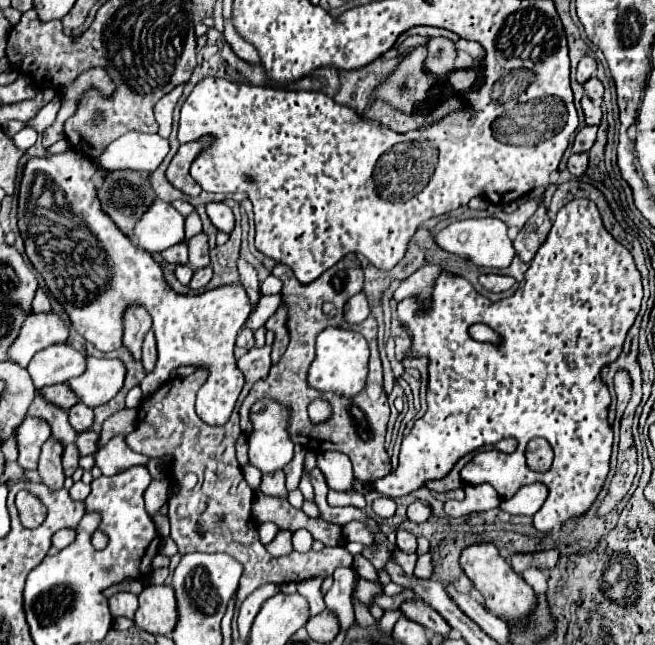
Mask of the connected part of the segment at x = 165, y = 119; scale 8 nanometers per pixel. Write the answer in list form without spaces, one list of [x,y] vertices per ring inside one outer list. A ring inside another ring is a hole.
[[[181,85],[181,87],[175,87],[175,89],[173,89],[171,93],[167,93],[161,101],[157,101],[154,107],[154,116],[155,119],[157,119],[157,123],[159,123],[159,131],[157,131],[157,133],[159,133],[163,139],[167,139],[169,133],[172,131],[175,103],[179,101],[181,91],[183,91],[183,85]]]

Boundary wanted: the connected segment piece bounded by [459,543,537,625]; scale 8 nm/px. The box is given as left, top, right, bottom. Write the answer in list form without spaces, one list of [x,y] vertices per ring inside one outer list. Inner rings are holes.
[[[479,543],[479,545],[465,547],[461,551],[459,565],[465,571],[465,575],[473,581],[475,589],[481,591],[481,595],[485,597],[487,611],[491,611],[493,615],[507,615],[517,625],[523,625],[527,621],[529,611],[533,611],[533,607],[537,603],[535,601],[535,593],[525,583],[525,579],[521,575],[517,575],[509,567],[509,563],[499,555],[499,551],[497,551],[497,547],[493,543]]]

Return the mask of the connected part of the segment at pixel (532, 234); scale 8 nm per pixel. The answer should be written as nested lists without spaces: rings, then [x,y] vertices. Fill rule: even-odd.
[[[537,187],[537,189],[531,191],[529,199],[537,199],[539,207],[533,213],[533,217],[525,223],[525,227],[519,231],[517,239],[513,241],[513,247],[515,247],[517,255],[527,263],[535,257],[537,249],[545,243],[545,239],[551,231],[551,219],[547,217],[547,209],[543,205],[543,193],[545,193],[545,187],[541,187],[541,189]]]

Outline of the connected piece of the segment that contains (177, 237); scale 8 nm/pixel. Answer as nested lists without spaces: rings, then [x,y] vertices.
[[[157,199],[149,211],[141,217],[141,223],[133,229],[135,243],[149,251],[151,255],[161,253],[181,241],[185,241],[185,231],[183,231],[185,217],[177,213],[169,203]]]

